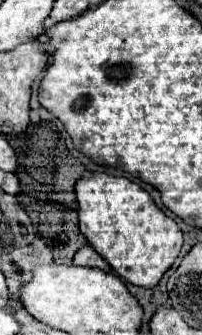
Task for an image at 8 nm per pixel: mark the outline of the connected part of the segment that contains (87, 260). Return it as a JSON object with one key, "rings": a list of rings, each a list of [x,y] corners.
{"rings":[[[85,245],[81,247],[77,253],[75,253],[75,259],[73,259],[75,265],[83,265],[83,267],[95,267],[95,269],[101,269],[105,273],[111,273],[111,267],[105,259],[101,259],[93,247]]]}

